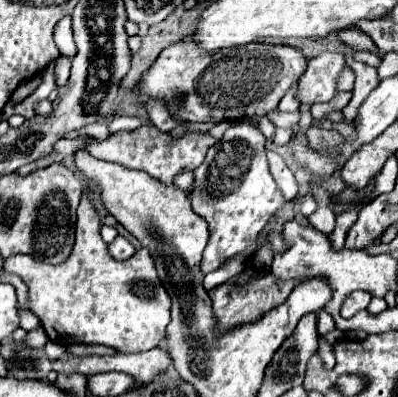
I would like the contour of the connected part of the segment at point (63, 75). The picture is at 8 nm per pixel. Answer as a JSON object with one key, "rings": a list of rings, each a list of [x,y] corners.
{"rings":[[[64,55],[58,57],[56,75],[58,75],[58,87],[62,87],[68,81],[68,77],[70,77],[70,59],[68,57],[64,57]]]}

